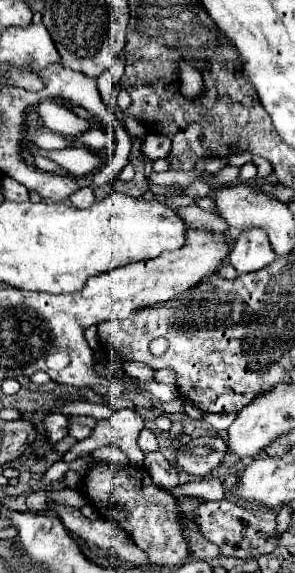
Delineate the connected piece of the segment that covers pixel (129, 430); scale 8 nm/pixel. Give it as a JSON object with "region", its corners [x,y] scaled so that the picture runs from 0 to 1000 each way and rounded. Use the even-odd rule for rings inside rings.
{"region":[[[414,714],[386,721],[373,731],[332,735],[332,745],[319,749],[319,756],[298,766],[264,770],[231,791],[217,791],[210,801],[224,808],[244,808],[264,798],[292,798],[319,784],[339,784],[353,777],[386,777],[414,791],[427,791],[447,812],[475,815],[488,808],[488,791],[475,787],[461,766],[481,745],[488,745],[488,731],[454,714]]]}

